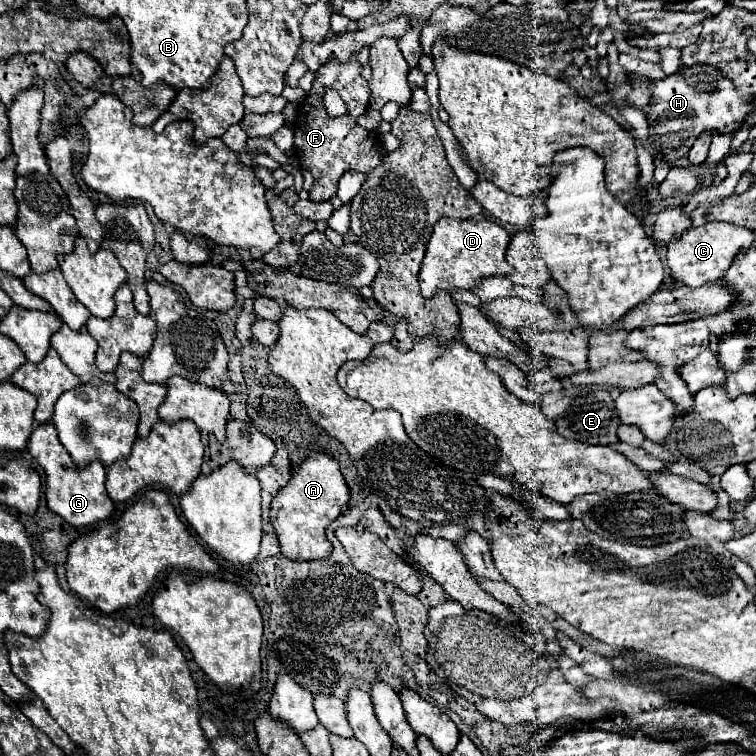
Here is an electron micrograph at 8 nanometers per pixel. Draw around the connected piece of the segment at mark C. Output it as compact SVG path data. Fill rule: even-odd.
M709 222L699 228L689 228L681 234L681 238L673 238L667 244L667 264L671 268L673 282L687 286L711 284L729 270L735 254L741 248L749 248L751 244L753 244L753 232L729 222Z

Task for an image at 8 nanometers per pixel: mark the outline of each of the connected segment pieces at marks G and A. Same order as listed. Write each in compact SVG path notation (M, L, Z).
M49 422L45 426L37 426L29 438L29 454L37 460L37 464L45 472L45 498L51 512L61 516L71 526L91 526L95 522L107 520L113 514L113 502L105 490L105 466L95 462L87 466L83 472L75 468L69 452L57 438L55 426Z
M315 454L309 456L293 474L293 478L289 480L289 484L285 488L281 488L277 492L277 496L273 498L271 504L271 524L275 528L275 534L279 538L279 548L281 554L287 556L289 560L297 560L297 562L305 562L305 560L321 560L327 558L331 554L331 542L325 536L325 528L343 512L343 506L349 500L349 488L347 482L339 470L339 462L327 454Z

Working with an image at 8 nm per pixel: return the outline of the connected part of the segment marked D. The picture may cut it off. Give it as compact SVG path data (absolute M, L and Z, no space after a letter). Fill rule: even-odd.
M441 218L431 234L427 244L427 252L419 272L419 286L425 298L431 298L437 290L453 290L465 288L473 290L473 286L485 276L507 276L513 268L505 260L505 252L509 246L511 234L493 220L455 220Z

